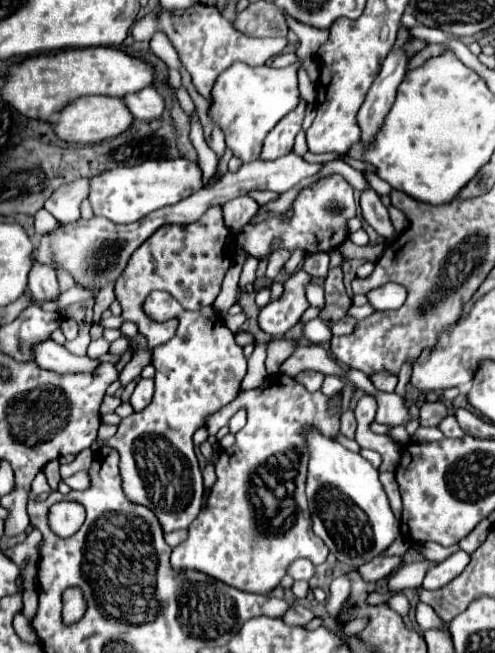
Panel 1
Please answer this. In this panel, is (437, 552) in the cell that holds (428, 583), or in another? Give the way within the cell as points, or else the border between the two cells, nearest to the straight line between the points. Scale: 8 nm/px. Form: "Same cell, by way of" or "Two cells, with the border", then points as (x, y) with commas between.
Two cells, with the border (437, 563), (443, 562), (461, 549)

